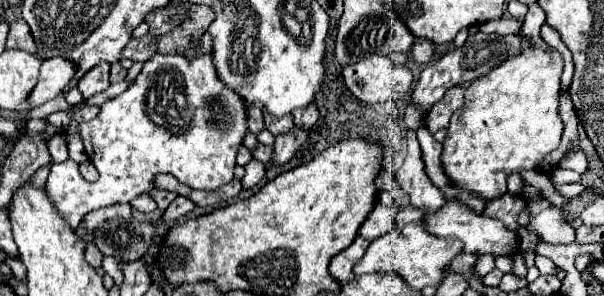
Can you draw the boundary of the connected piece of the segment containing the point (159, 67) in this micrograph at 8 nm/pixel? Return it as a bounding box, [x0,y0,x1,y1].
[49,52,247,230]

